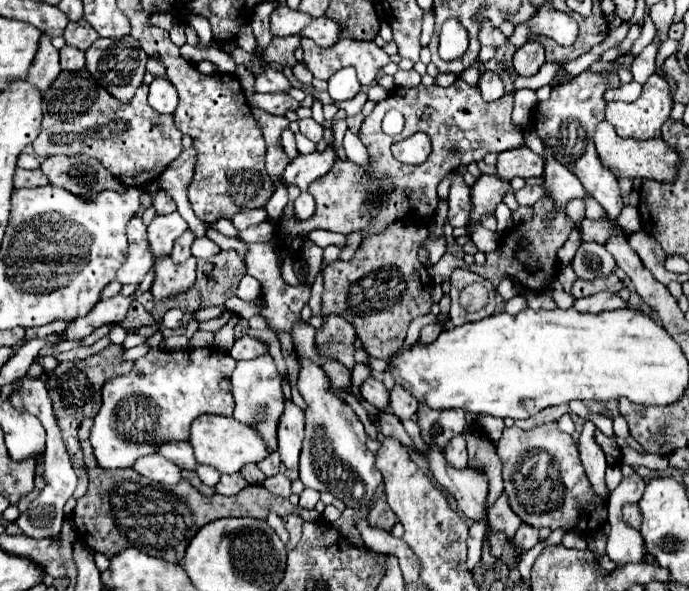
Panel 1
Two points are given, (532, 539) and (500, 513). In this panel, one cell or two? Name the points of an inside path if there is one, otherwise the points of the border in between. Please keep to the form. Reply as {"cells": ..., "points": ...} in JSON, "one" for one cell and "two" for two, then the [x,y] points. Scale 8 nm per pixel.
{"cells":"two","points":[[512,540],[514,539],[514,536],[516,535],[518,528],[523,523]]}

